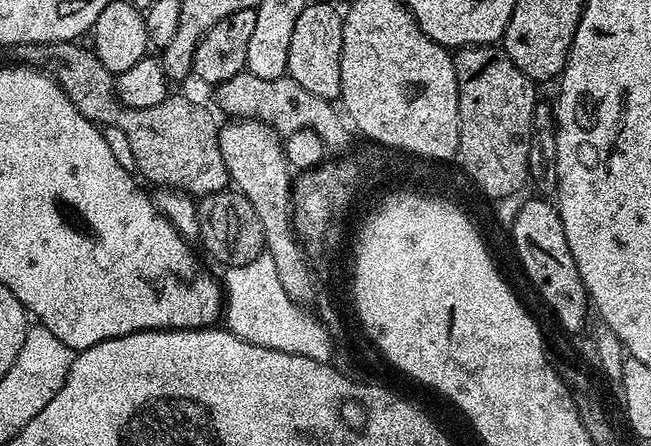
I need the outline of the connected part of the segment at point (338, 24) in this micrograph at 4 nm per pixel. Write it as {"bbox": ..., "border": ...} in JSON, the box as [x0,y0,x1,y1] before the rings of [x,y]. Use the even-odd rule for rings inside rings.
{"bbox":[287,3,343,101],"border":[[[305,3],[302,14],[298,14],[298,22],[294,22],[287,75],[298,82],[302,90],[310,90],[310,94],[318,94],[318,98],[323,100],[335,101],[340,94],[343,29],[341,9],[336,9],[332,4]]]}

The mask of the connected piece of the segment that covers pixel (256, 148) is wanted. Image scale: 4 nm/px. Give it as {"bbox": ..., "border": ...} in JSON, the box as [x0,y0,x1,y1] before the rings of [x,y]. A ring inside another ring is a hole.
{"bbox":[220,118,314,298],"border":[[[232,118],[227,123],[228,125],[220,128],[220,148],[228,179],[234,185],[235,191],[242,193],[250,202],[250,206],[254,206],[254,214],[258,214],[258,222],[262,222],[266,252],[273,256],[278,278],[283,282],[289,298],[300,296],[300,292],[309,288],[314,279],[309,260],[293,228],[294,172],[284,153],[282,137],[269,124],[263,124],[260,120]]]}

